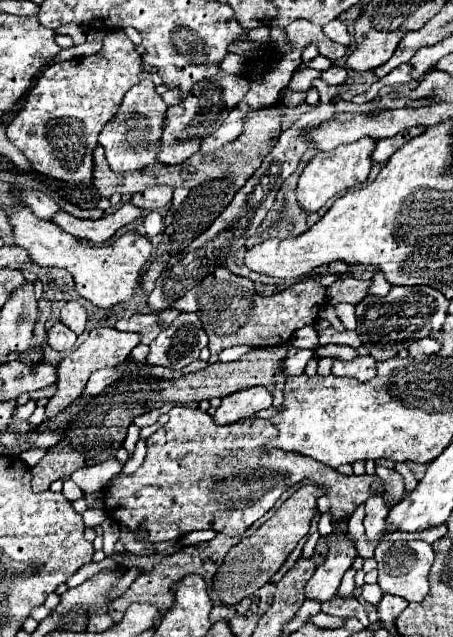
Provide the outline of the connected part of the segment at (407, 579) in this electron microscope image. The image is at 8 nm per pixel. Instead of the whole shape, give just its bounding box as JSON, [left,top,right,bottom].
[375,540,433,602]

